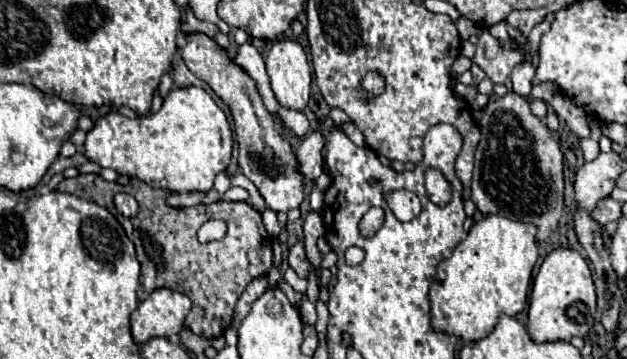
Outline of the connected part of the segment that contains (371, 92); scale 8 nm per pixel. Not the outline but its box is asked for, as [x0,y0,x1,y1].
[362,74,386,100]

